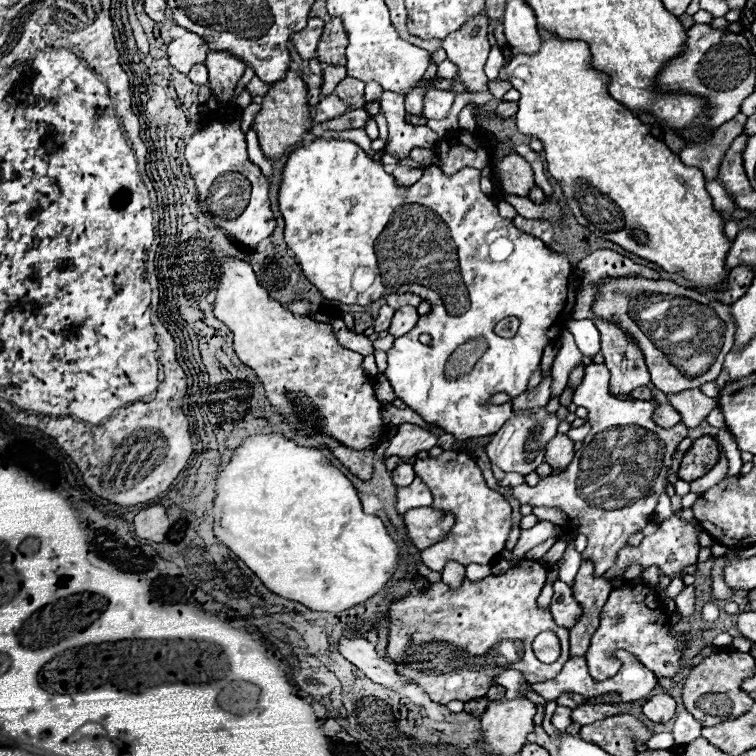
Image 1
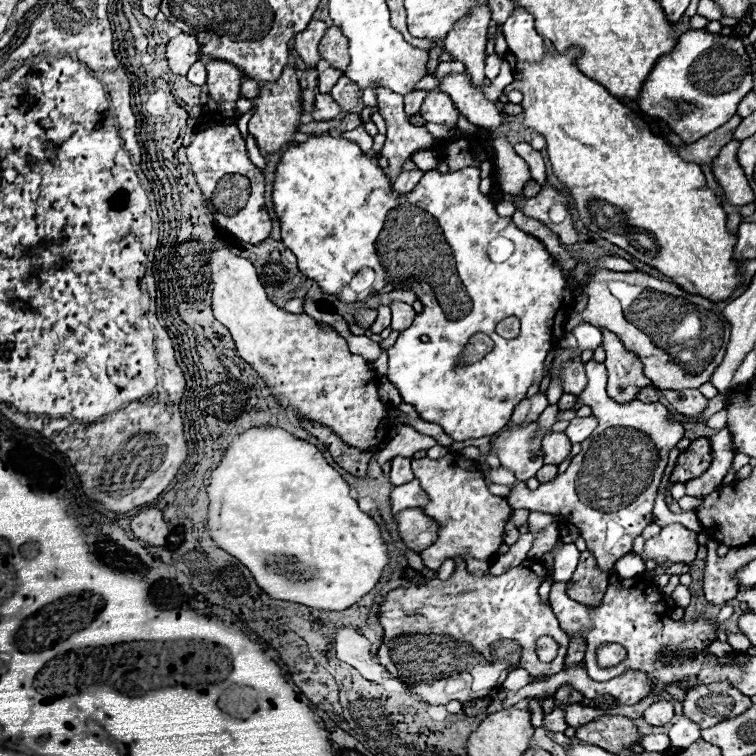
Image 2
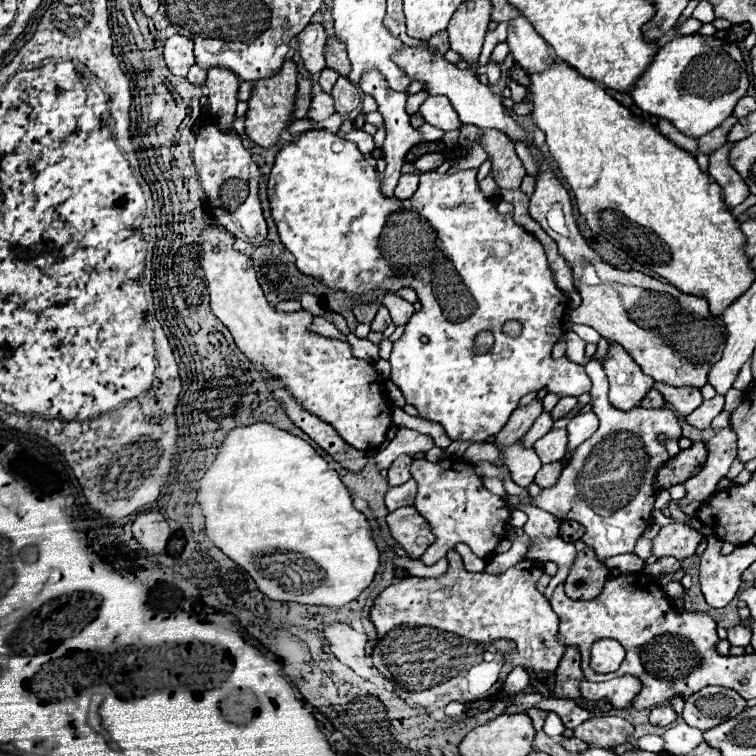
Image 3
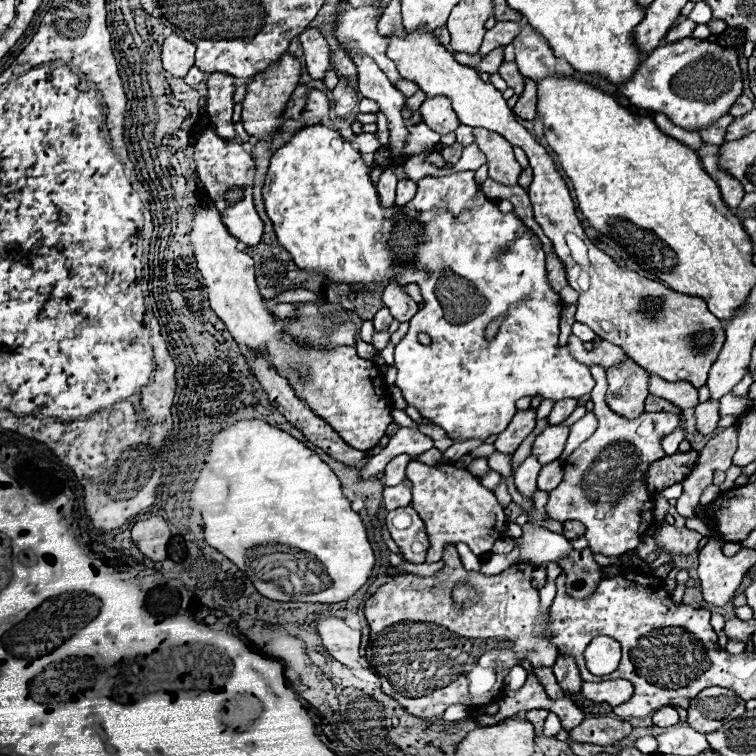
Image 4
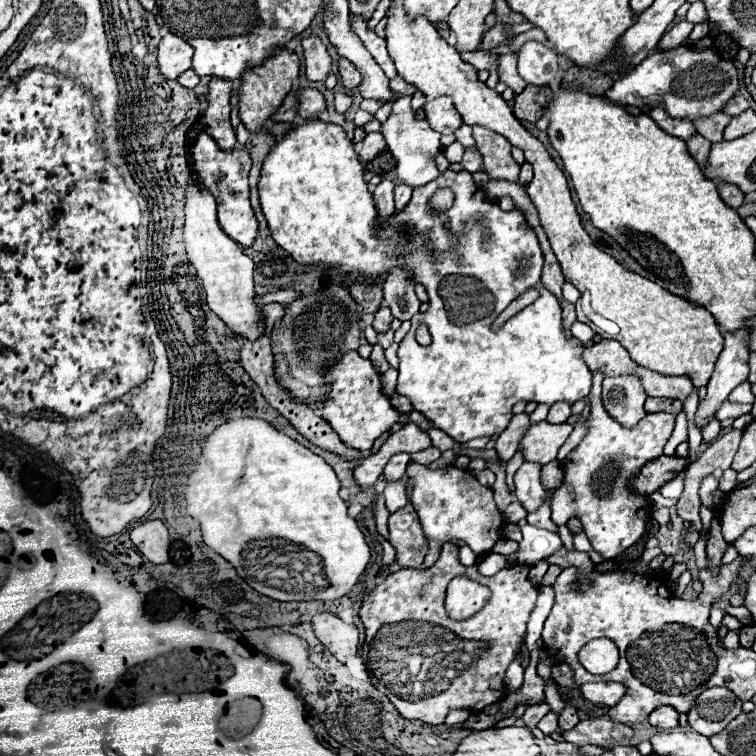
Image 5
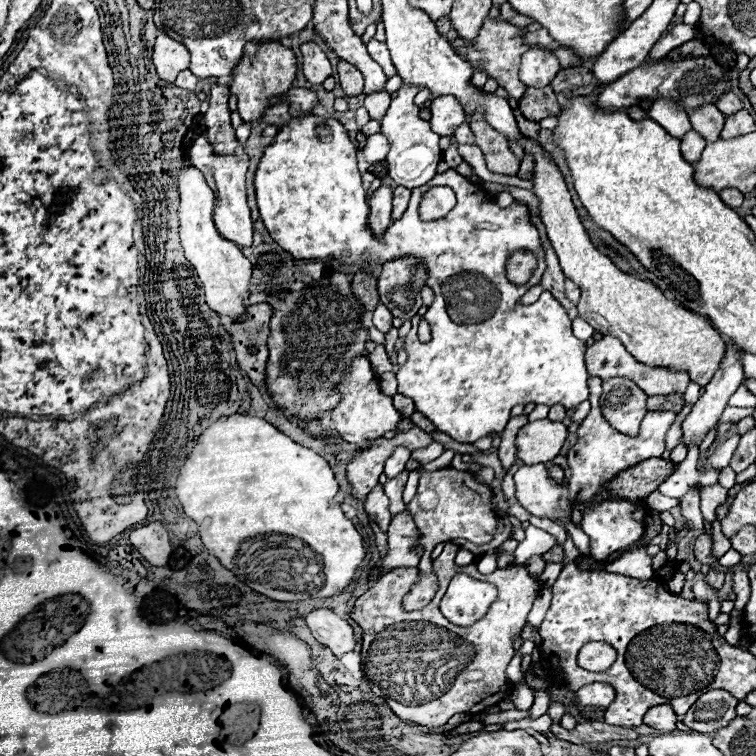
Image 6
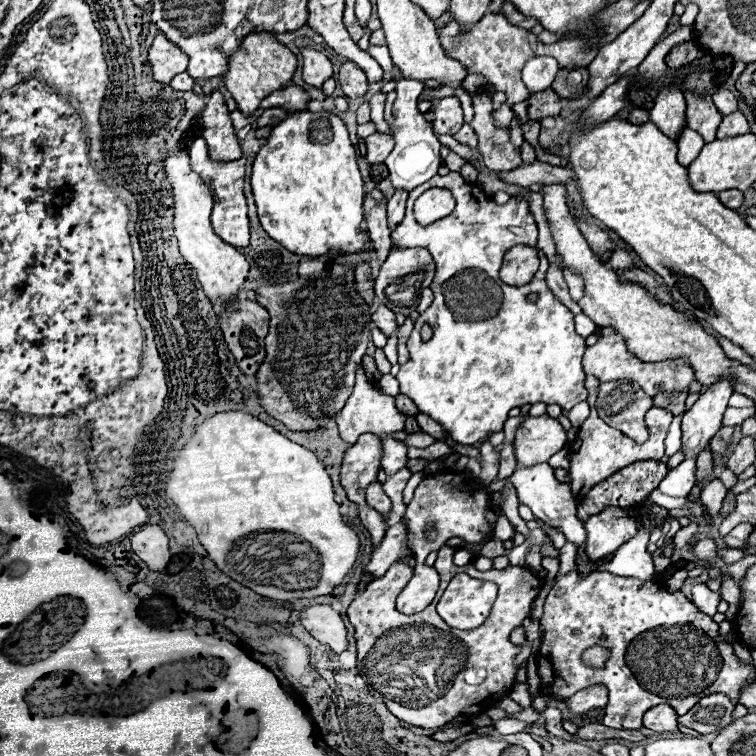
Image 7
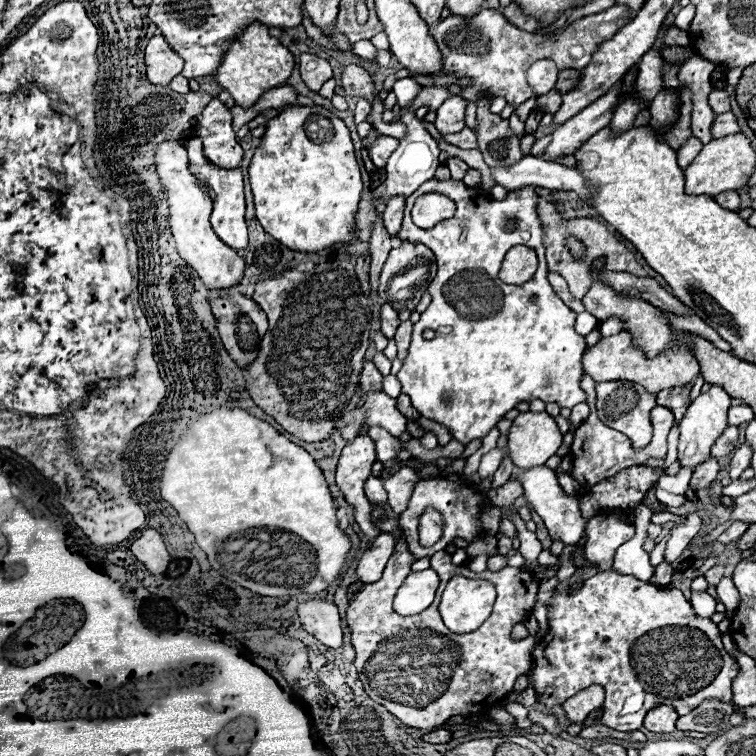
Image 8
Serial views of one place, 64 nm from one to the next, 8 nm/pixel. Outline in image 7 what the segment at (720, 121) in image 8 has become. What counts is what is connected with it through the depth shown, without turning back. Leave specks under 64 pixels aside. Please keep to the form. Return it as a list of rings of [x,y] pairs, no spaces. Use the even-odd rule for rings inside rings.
[[[732,112],[732,114],[722,116],[722,122],[716,130],[716,138],[730,138],[734,134],[746,134],[746,132],[750,132],[750,128],[748,128],[744,114]]]

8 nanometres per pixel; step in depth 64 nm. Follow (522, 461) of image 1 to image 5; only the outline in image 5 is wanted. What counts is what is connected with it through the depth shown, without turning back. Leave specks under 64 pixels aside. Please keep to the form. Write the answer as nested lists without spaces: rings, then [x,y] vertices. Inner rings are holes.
[[[524,462],[514,476],[514,484],[516,484],[514,494],[528,512],[536,512],[544,504],[544,500],[554,494],[554,490],[542,486],[540,476],[542,476],[542,464],[534,464],[534,462]]]

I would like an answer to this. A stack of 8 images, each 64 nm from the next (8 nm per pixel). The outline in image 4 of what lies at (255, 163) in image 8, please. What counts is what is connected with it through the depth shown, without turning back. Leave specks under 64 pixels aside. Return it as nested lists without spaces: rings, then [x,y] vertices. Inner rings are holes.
[[[316,124],[298,130],[290,142],[272,154],[262,188],[266,214],[274,224],[276,238],[302,270],[324,272],[332,280],[346,284],[366,286],[390,282],[398,276],[400,282],[420,286],[424,308],[411,318],[406,336],[394,350],[394,368],[398,370],[396,386],[402,390],[402,396],[410,406],[436,426],[444,428],[456,442],[488,438],[506,430],[510,418],[516,414],[516,400],[524,396],[540,396],[542,400],[554,402],[564,398],[578,400],[594,388],[590,368],[576,362],[568,346],[558,346],[562,300],[548,286],[540,240],[514,212],[502,214],[500,208],[480,190],[474,174],[466,170],[440,178],[424,178],[418,182],[416,196],[406,206],[382,208],[370,180],[370,168],[362,162],[360,152],[356,152],[338,130]],[[438,250],[442,260],[438,260]],[[444,250],[452,256],[456,254],[458,258],[470,260],[448,262],[444,260]],[[422,260],[426,264],[430,262],[430,270],[422,270]],[[524,298],[528,300],[524,302]],[[500,314],[508,316],[498,334],[492,340],[486,340],[484,330],[488,322]],[[420,332],[430,334],[430,346],[422,346],[416,340]]]

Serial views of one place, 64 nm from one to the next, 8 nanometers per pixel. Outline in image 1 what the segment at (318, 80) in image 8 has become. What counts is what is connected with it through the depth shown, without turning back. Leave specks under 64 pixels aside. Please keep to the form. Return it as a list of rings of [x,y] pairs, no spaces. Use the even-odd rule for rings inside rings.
[[[310,18],[310,20],[308,20],[308,26],[306,26],[304,30],[300,30],[298,34],[292,36],[294,48],[298,50],[298,54],[300,54],[304,60],[316,58],[316,46],[318,46],[318,42],[320,42],[322,30],[324,30],[324,20],[320,20],[320,18]]]

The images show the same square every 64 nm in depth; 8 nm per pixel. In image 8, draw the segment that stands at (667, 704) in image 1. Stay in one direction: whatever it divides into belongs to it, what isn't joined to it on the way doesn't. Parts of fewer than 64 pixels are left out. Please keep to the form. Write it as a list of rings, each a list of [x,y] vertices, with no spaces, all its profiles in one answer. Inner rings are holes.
[[[656,706],[654,710],[650,710],[644,718],[644,728],[656,734],[666,734],[666,732],[674,732],[676,730],[676,720],[678,714],[674,708],[670,706]]]

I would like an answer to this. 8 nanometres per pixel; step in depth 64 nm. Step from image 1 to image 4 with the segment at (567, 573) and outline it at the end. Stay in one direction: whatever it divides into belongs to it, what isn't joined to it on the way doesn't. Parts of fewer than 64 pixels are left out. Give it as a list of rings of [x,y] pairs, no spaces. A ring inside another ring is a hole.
[[[524,524],[522,530],[524,530],[522,542],[518,544],[522,546],[520,550],[522,562],[529,562],[533,565],[556,562],[568,556],[568,552],[572,550],[572,544],[556,532],[550,532],[546,528],[528,526],[528,524]],[[555,582],[547,583],[541,589],[539,589],[540,595],[540,606],[546,610],[550,608],[550,604],[554,602],[554,597],[556,595],[556,585]]]

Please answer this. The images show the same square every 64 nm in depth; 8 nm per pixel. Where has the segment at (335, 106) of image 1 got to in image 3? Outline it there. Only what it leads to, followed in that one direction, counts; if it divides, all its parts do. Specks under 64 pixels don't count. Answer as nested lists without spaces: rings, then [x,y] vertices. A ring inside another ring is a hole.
[[[318,92],[312,96],[312,106],[310,106],[310,116],[312,122],[322,122],[334,114],[334,102],[332,96],[326,92]]]

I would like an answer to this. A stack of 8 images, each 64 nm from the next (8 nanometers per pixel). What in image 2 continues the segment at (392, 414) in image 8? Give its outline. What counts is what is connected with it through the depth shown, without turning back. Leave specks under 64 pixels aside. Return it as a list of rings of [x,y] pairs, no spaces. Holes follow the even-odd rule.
[[[222,242],[210,252],[210,272],[212,272],[212,310],[216,320],[220,320],[232,334],[240,358],[244,358],[268,384],[268,388],[282,398],[290,410],[330,426],[348,446],[368,450],[384,442],[386,436],[386,404],[380,400],[376,388],[376,372],[370,370],[362,356],[350,354],[348,344],[334,330],[318,328],[316,320],[308,314],[290,314],[276,304],[272,304],[258,280],[256,268],[248,258],[230,252],[228,244]]]

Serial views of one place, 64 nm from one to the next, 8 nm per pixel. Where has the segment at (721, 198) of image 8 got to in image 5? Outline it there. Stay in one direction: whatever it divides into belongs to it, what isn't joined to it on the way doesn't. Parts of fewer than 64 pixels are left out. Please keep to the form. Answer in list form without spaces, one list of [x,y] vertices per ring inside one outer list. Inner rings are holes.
[[[722,184],[720,186],[720,196],[722,196],[722,200],[730,206],[730,208],[738,208],[738,206],[742,206],[742,202],[744,202],[744,194],[738,190],[738,186],[734,186],[734,184]]]

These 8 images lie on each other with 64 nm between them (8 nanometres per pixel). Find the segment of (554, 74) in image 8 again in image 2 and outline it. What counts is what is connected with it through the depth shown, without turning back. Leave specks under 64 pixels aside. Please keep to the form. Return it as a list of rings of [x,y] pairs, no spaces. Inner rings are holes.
[[[520,6],[512,12],[512,16],[504,22],[504,38],[508,42],[510,52],[516,60],[522,62],[540,62],[546,48],[544,38],[534,30],[534,18]]]

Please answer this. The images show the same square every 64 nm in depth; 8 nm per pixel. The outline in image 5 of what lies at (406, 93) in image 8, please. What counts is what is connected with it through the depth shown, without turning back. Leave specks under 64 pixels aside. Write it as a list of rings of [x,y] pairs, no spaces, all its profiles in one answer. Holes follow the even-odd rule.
[[[400,96],[394,104],[392,104],[392,112],[388,116],[388,120],[382,124],[380,132],[386,138],[388,150],[396,162],[394,166],[394,178],[400,184],[406,186],[424,186],[426,182],[432,182],[434,178],[438,178],[438,170],[436,170],[436,154],[440,152],[440,134],[434,132],[430,128],[430,124],[426,120],[416,120],[416,110],[410,106],[412,96]]]

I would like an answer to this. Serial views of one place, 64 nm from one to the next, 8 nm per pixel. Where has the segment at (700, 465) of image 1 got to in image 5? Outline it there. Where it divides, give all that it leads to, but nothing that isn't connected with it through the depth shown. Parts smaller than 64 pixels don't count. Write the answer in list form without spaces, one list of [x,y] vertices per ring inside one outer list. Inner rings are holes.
[[[674,456],[654,458],[652,462],[646,462],[646,466],[642,466],[642,470],[630,480],[630,486],[634,492],[642,496],[650,496],[670,478],[674,478],[674,474],[682,472],[684,466],[686,466],[684,458],[674,458]]]

